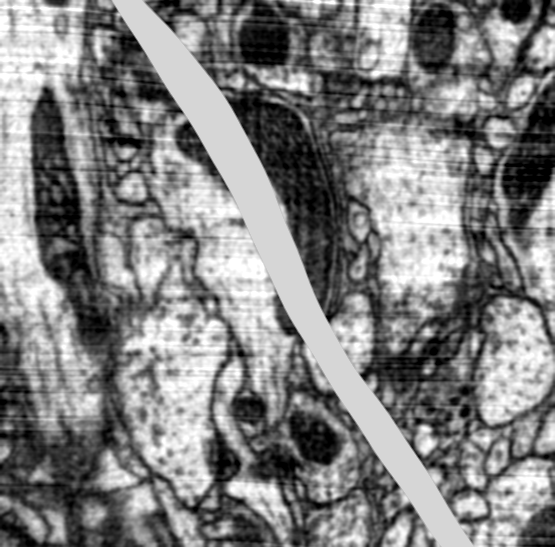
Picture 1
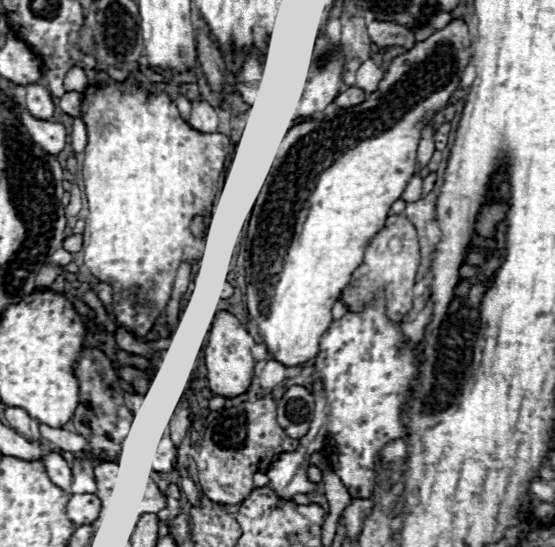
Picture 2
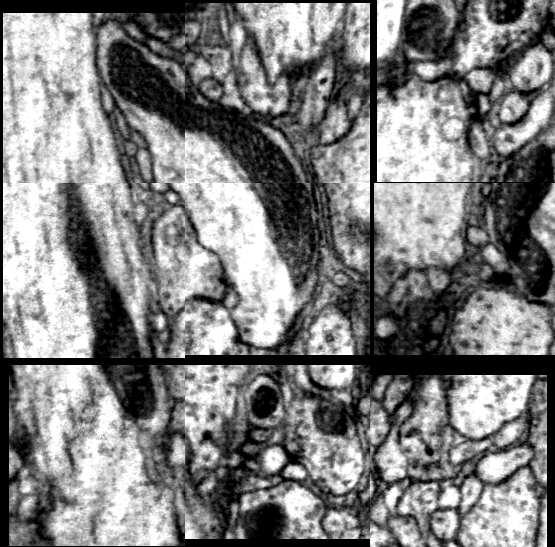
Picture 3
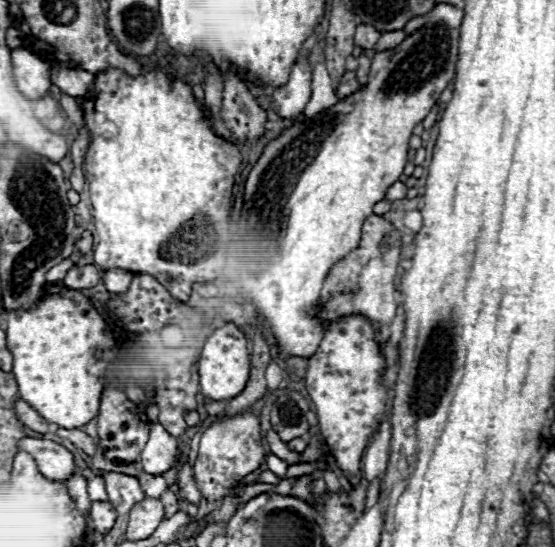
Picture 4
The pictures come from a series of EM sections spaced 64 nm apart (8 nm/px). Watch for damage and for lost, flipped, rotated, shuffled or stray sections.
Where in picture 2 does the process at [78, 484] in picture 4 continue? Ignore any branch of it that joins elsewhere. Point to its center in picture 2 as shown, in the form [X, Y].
[57, 471]

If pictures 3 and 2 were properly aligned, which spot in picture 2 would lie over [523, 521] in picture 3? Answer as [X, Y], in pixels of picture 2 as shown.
[7, 506]

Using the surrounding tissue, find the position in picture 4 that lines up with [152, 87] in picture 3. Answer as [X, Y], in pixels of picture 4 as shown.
[405, 74]

